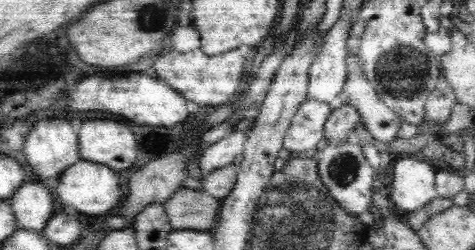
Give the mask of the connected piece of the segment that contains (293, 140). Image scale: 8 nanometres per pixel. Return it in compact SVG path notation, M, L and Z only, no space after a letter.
M306 99L292 116L283 138L283 147L292 153L314 149L324 138L324 125L332 111L324 101Z

